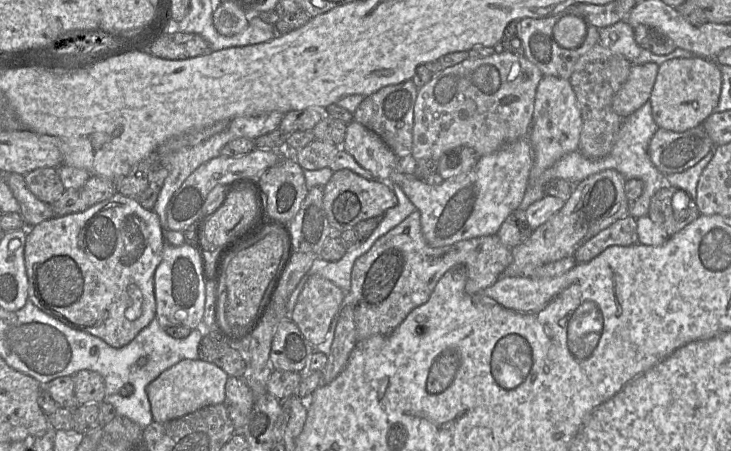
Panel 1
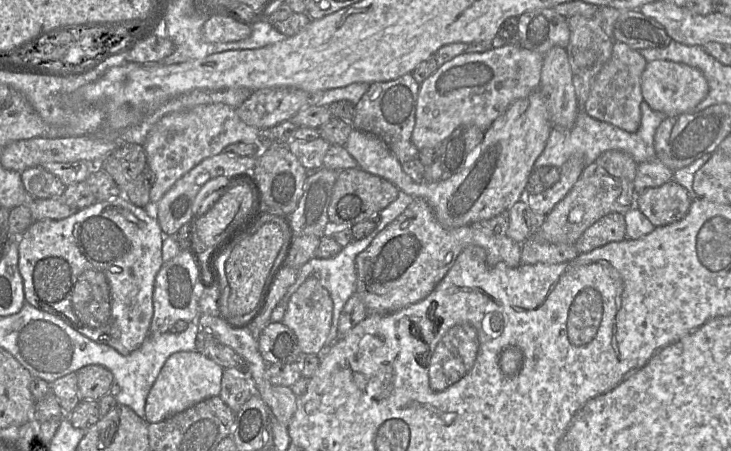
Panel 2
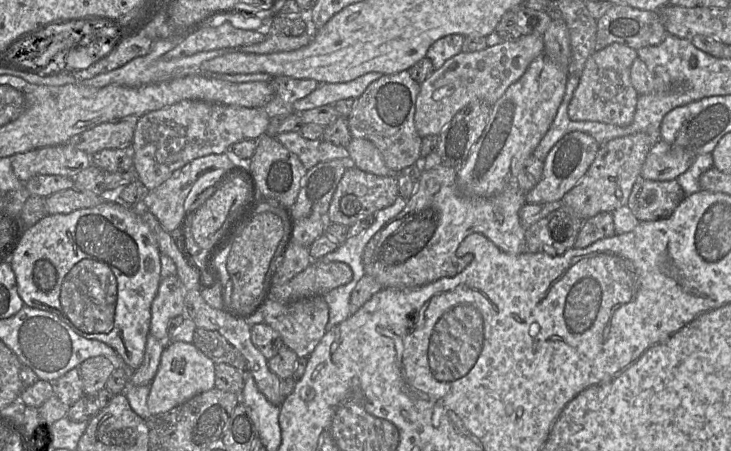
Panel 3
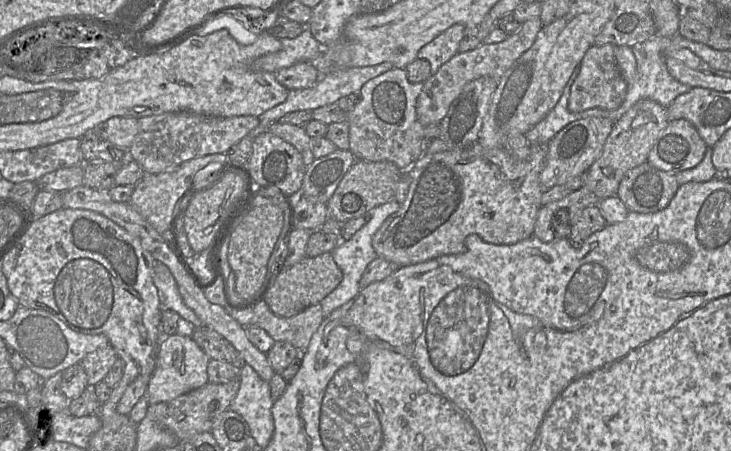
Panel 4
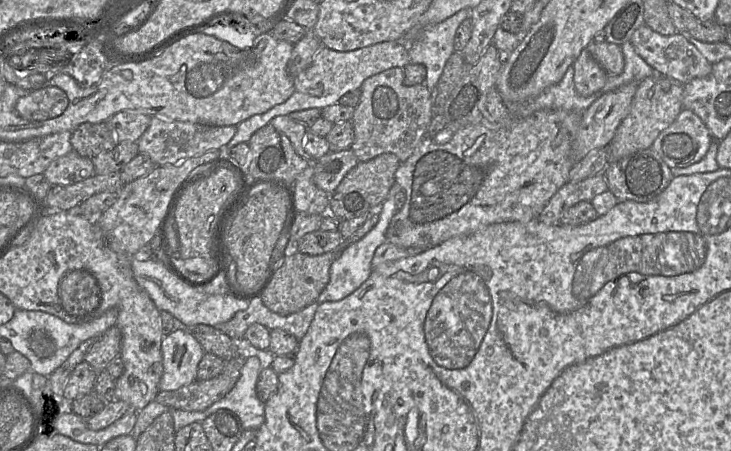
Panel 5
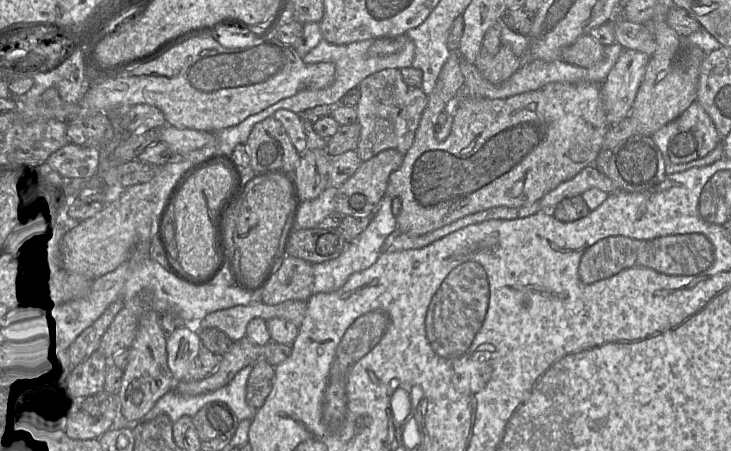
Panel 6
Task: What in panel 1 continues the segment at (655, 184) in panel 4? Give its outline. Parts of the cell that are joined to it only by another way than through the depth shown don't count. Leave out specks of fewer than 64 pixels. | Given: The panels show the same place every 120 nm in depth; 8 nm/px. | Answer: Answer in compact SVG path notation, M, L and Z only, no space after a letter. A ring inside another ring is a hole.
M665 186L651 198L648 217L670 236L678 233L700 215L689 192Z

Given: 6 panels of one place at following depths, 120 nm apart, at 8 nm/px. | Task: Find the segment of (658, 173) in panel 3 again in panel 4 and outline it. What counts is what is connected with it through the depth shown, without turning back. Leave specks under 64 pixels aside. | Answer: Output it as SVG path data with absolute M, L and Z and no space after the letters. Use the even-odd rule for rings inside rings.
M685 119L668 123L655 141L647 162L657 169L676 174L696 167L708 146L696 128Z

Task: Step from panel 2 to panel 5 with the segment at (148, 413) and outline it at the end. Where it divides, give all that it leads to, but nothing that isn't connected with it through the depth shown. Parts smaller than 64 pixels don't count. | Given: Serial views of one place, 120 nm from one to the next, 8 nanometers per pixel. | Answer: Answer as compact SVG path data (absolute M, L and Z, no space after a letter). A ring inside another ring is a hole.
M174 330L162 339L163 374L160 379L159 391L172 391L197 380L198 364L205 351L190 331Z

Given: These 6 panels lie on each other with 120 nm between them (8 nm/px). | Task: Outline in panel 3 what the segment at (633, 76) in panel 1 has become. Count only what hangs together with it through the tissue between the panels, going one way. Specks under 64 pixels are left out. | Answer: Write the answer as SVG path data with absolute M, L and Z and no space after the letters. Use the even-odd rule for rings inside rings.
M612 43L594 52L584 66L569 103L569 118L574 121L597 121L617 126L631 124L639 96L630 80L631 65L636 58L637 50L619 43Z

